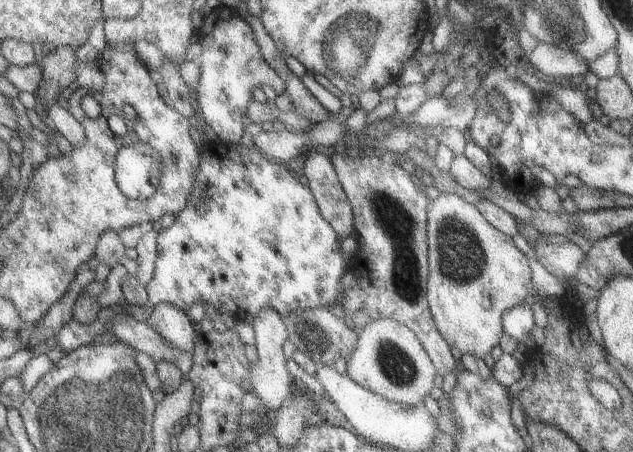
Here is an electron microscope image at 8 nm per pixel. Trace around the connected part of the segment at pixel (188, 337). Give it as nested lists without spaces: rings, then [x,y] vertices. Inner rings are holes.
[[[158,302],[152,307],[145,323],[171,346],[191,352],[197,326],[180,308]]]

